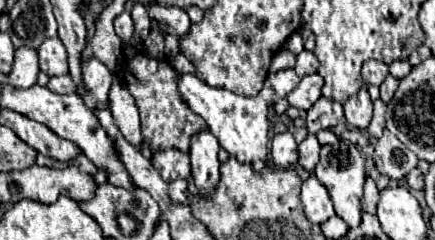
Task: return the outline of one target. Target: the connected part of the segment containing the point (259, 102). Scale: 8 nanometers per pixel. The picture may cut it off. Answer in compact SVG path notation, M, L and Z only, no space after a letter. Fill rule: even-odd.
M285 68L279 72L269 71L261 92L253 98L247 98L247 96L237 96L223 88L213 88L213 86L201 82L193 74L179 74L181 98L189 104L189 108L195 114L199 114L207 122L211 134L219 140L221 148L225 148L241 164L249 164L255 172L261 172L263 168L267 168L267 142L269 142L269 138L267 138L269 106L267 104L275 104L275 100L285 98L297 84L299 84L299 76L291 68Z

